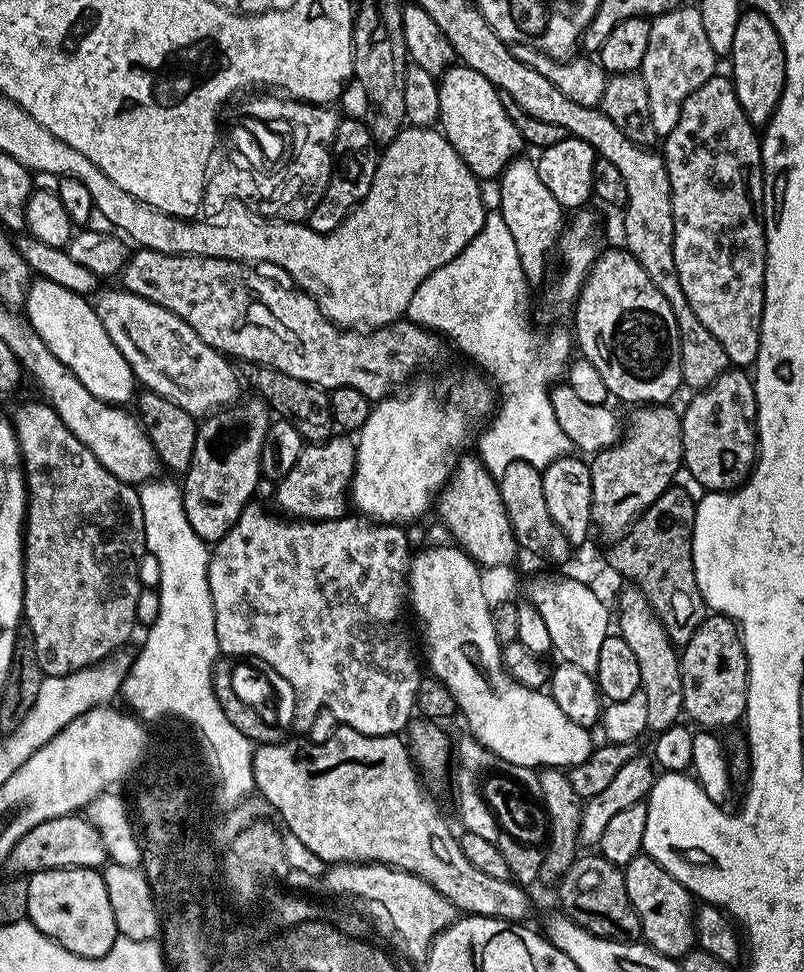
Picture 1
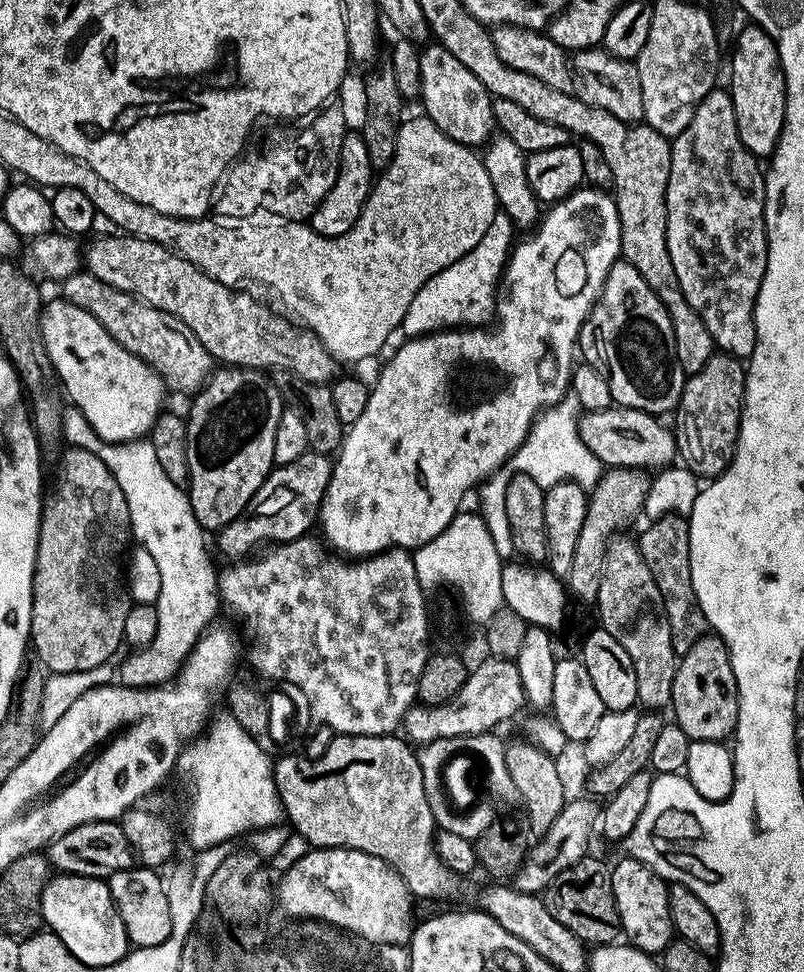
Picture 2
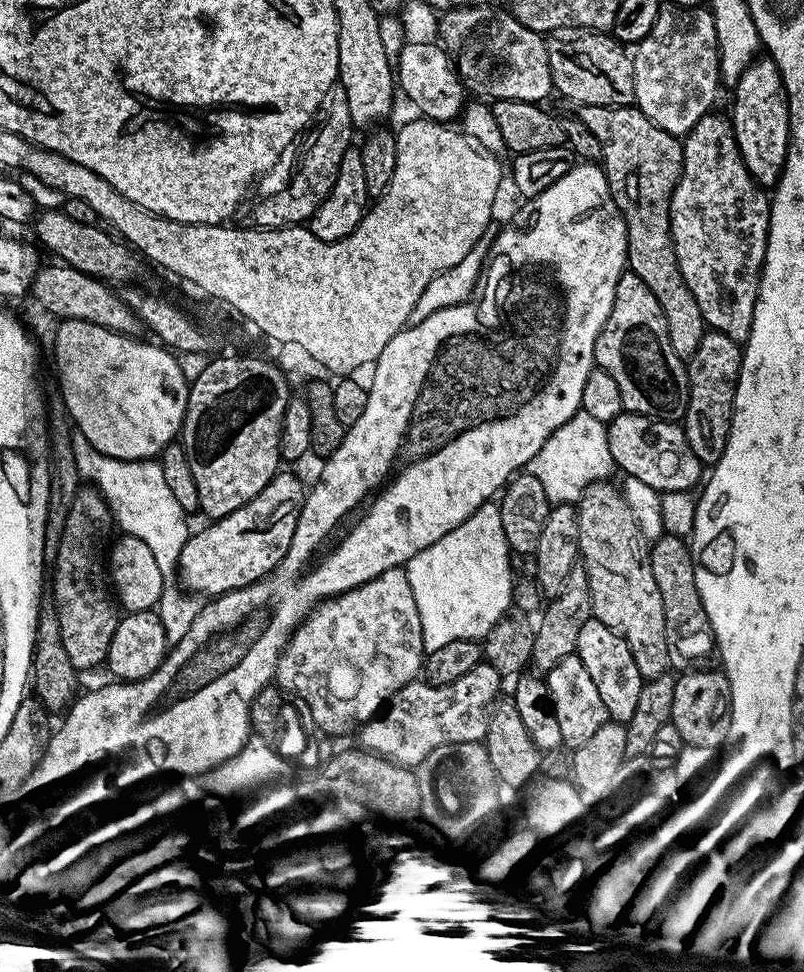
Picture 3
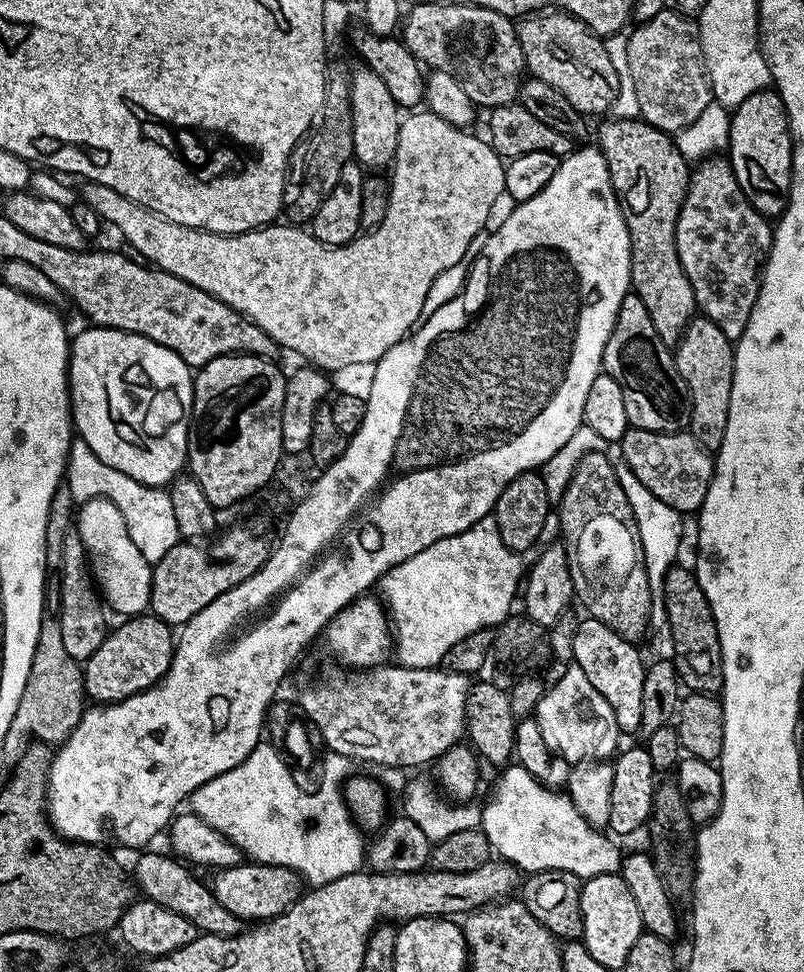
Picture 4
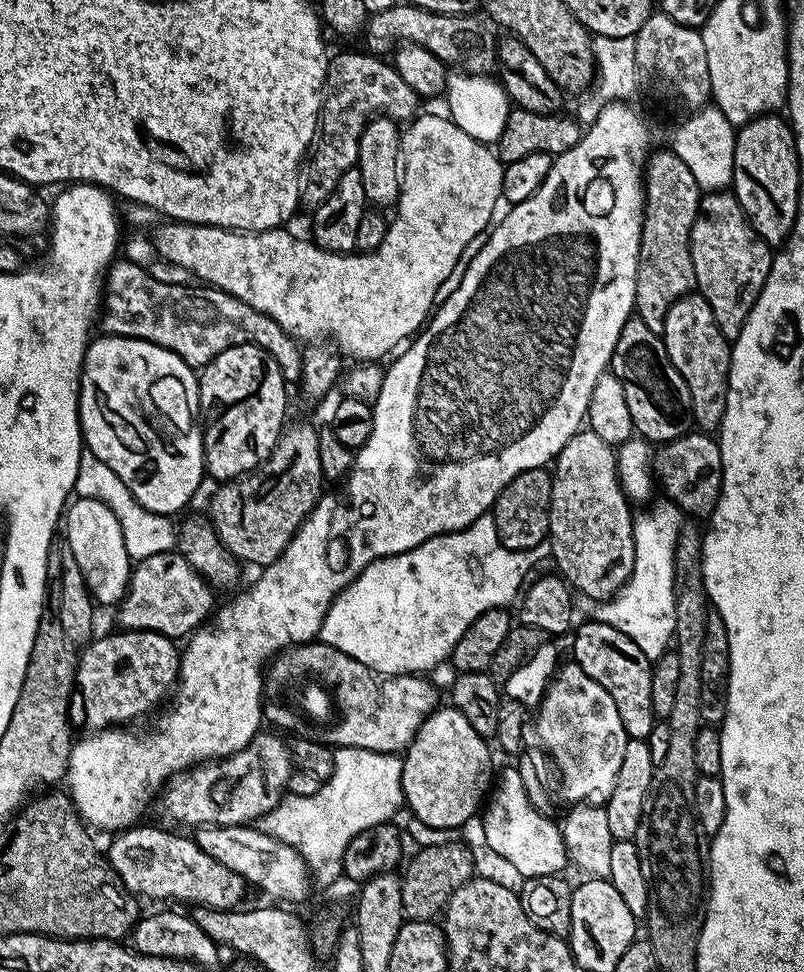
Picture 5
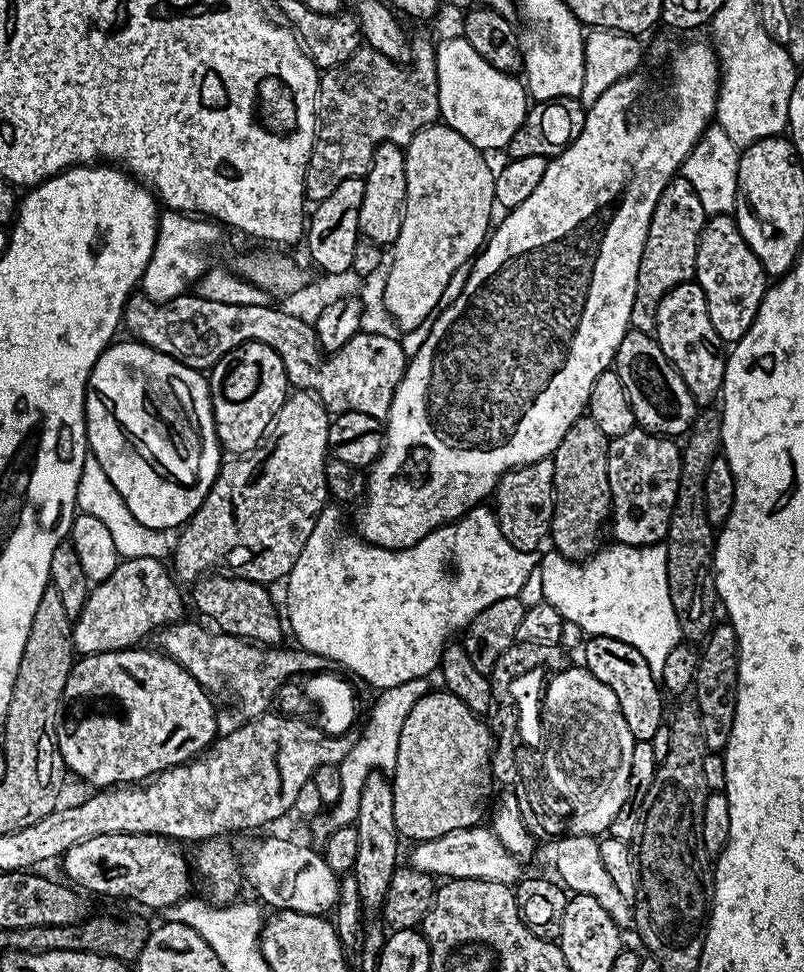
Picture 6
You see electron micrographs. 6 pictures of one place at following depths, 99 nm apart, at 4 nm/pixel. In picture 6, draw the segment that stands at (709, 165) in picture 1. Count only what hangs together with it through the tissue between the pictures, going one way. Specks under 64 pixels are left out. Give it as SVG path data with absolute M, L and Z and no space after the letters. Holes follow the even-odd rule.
M731 215L708 216L698 242L695 283L702 286L710 310L710 322L725 345L736 344L750 330L758 306L770 287L762 262L746 244Z

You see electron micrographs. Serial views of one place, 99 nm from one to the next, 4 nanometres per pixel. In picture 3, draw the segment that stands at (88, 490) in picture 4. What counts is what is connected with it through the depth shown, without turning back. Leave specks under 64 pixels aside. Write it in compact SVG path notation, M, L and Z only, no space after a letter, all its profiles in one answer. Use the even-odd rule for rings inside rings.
M73 431L72 442L74 458L77 459L81 477L104 497L112 510L112 519L120 532L141 539L150 546L160 571L165 574L175 573L180 563L182 546L188 540L190 527L189 517L178 506L174 493L166 483L159 463L150 460L119 460L99 452L84 435Z

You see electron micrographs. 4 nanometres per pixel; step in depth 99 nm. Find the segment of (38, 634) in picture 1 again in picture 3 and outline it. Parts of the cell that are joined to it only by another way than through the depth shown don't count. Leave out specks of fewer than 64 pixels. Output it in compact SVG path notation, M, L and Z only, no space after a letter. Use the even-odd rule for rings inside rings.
M81 487L74 498L73 508L69 517L66 518L65 532L62 534L60 556L50 572L50 588L52 584L51 603L56 609L56 618L60 623L60 637L62 646L66 646L66 658L77 670L92 668L95 664L103 665L108 659L108 647L110 638L114 638L114 630L118 619L118 604L113 593L104 589L106 586L106 560L104 539L108 536L108 527L113 527L112 510L109 508L104 497L96 491L95 487Z

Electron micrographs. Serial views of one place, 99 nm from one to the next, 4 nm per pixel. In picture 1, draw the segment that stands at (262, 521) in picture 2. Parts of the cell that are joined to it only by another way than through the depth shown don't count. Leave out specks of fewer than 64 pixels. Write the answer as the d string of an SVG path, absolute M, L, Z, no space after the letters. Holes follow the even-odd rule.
M334 434L323 442L305 443L290 474L275 485L276 504L281 508L279 511L285 517L298 520L339 520L350 508L350 489L355 469L356 445L347 435Z

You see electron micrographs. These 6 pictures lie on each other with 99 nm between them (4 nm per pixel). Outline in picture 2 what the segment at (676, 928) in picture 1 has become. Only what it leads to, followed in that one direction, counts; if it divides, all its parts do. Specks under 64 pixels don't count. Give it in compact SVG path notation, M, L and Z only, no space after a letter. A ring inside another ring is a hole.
M625 858L611 865L614 902L618 906L618 918L627 943L649 954L663 953L674 939L669 881L663 880L650 866L641 860Z

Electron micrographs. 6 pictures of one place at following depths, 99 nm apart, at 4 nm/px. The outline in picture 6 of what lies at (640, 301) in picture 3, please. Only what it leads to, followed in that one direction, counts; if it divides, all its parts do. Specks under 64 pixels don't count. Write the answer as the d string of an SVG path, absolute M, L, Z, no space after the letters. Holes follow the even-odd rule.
M629 330L616 351L614 371L618 378L622 378L622 386L626 386L626 394L639 427L655 432L657 436L683 437L696 417L698 406L690 390L686 390L682 374L678 374L666 354L662 354L662 346L658 346L655 335Z

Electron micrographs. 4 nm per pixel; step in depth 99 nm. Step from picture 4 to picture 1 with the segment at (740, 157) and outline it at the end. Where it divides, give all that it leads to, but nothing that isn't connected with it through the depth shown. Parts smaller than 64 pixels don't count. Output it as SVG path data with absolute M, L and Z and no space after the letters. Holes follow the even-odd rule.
M755 10L741 11L740 17L736 20L731 60L730 79L736 85L738 102L742 102L742 110L746 118L754 126L767 125L784 93L786 58L782 38L778 30L774 30L774 22L770 22L766 14Z

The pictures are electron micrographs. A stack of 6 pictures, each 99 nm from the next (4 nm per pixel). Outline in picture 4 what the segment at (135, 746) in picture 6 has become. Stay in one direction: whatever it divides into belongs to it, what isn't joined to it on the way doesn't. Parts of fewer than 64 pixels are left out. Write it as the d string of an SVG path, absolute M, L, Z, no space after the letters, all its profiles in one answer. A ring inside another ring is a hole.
M151 614L125 619L105 636L102 646L83 665L84 690L96 702L115 702L158 683L172 664L174 632Z

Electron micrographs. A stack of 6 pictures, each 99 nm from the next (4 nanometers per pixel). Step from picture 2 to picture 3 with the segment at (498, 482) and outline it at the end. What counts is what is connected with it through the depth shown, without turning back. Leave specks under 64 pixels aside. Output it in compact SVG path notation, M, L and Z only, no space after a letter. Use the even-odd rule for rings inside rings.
M580 409L543 444L526 466L526 470L532 477L538 478L551 505L577 503L589 485L607 481L611 477L609 475L615 473L607 425Z

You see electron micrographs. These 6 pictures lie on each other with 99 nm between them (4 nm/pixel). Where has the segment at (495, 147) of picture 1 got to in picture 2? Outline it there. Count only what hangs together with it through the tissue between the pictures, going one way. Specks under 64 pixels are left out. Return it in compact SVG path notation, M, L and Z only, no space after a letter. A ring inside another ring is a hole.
M435 42L429 43L428 49L420 52L421 60L421 88L419 99L424 100L423 115L442 130L454 142L464 144L476 150L487 145L494 136L494 121L492 118L493 97L488 95L486 86L450 54Z

